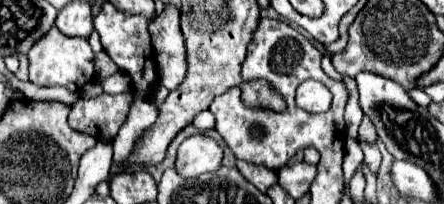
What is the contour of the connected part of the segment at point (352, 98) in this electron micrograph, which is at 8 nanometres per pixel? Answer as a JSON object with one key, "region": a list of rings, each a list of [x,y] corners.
{"region":[[[342,77],[342,83],[348,89],[348,107],[344,109],[344,119],[346,123],[346,138],[356,139],[358,127],[362,121],[362,109],[358,105],[358,89],[356,81],[352,77]]]}

